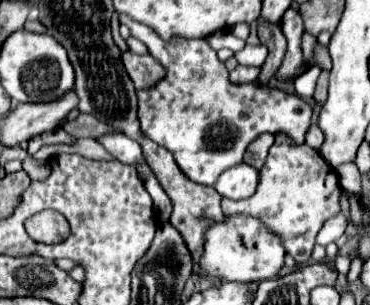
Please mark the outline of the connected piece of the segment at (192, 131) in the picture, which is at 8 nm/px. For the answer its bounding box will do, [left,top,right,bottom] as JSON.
[119,16,311,186]

